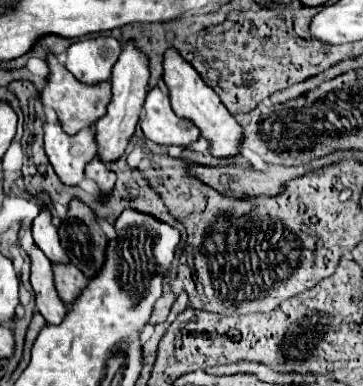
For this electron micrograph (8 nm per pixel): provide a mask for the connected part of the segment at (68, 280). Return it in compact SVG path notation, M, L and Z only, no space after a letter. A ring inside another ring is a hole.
M54 266L54 276L56 276L56 290L60 294L60 300L70 306L76 296L88 286L88 278L76 268L76 266L68 266L68 268L56 268Z

